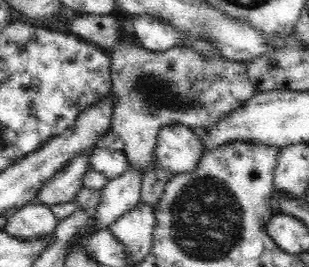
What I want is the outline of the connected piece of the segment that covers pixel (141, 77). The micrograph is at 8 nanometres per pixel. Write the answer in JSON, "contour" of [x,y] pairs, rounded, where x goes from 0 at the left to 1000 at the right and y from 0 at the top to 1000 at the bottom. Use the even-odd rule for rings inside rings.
{"contour":[[[405,142],[356,199],[356,255],[362,292],[362,483],[398,528],[398,566],[424,622],[466,659],[482,637],[505,637],[502,513],[521,468],[586,464],[605,476],[676,476],[702,446],[741,423],[741,408],[786,393],[825,345],[799,255],[777,232],[735,228],[728,217],[670,217],[657,225],[618,180],[557,176],[528,195],[492,195],[456,180],[427,142]]]}

